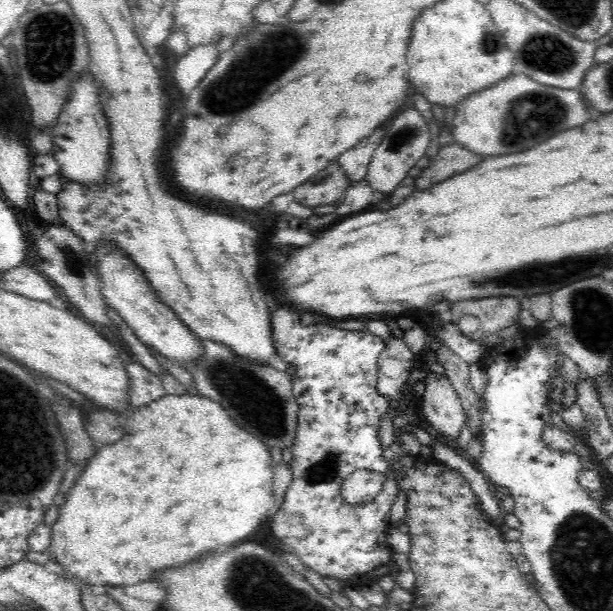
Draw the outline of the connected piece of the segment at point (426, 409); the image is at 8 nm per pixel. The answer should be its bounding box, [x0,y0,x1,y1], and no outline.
[422,372,465,441]

